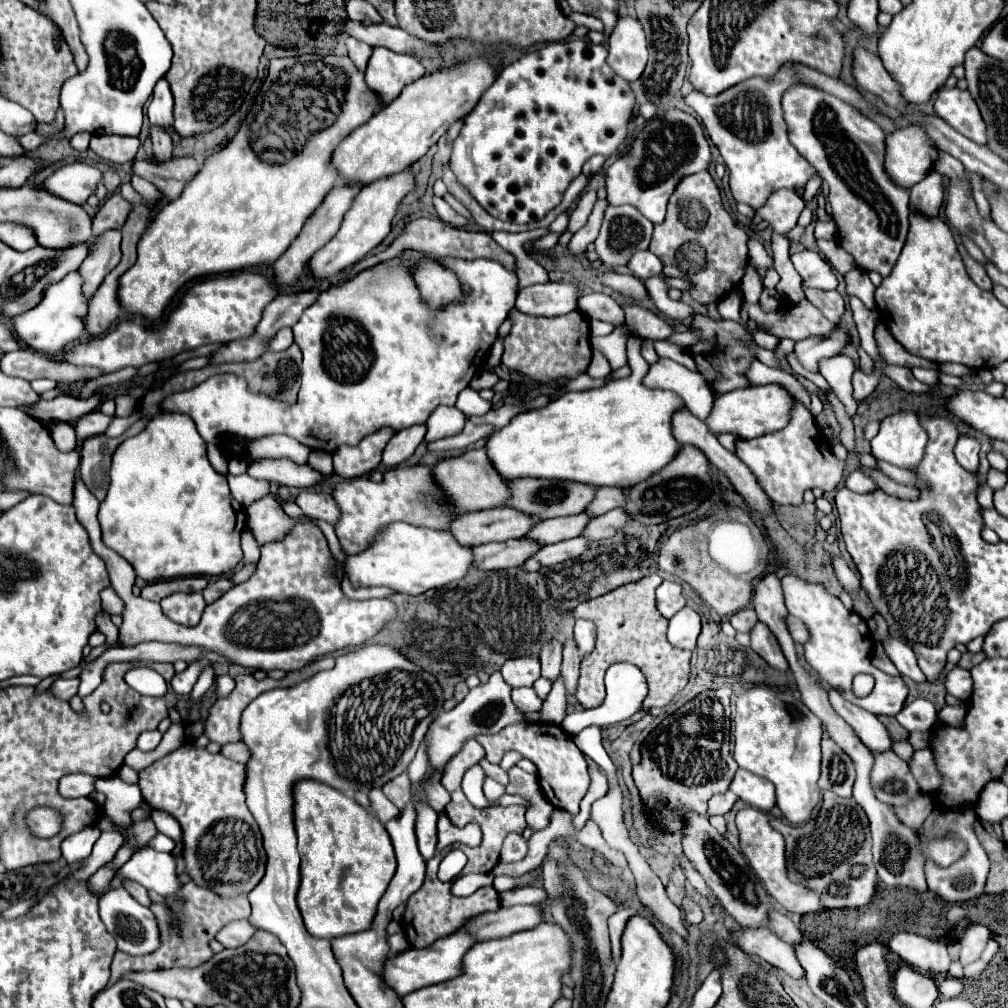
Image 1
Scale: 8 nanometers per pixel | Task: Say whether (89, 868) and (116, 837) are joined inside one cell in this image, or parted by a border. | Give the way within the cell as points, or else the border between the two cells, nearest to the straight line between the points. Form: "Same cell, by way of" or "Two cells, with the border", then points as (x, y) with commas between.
Same cell, by way of (104, 851)

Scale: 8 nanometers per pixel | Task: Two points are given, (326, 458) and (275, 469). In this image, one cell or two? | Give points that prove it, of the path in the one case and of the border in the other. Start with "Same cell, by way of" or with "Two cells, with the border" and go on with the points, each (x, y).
Two cells, with the border (307, 464), (311, 468), (314, 468), (315, 470), (322, 472), (322, 474), (324, 474), (326, 478)

